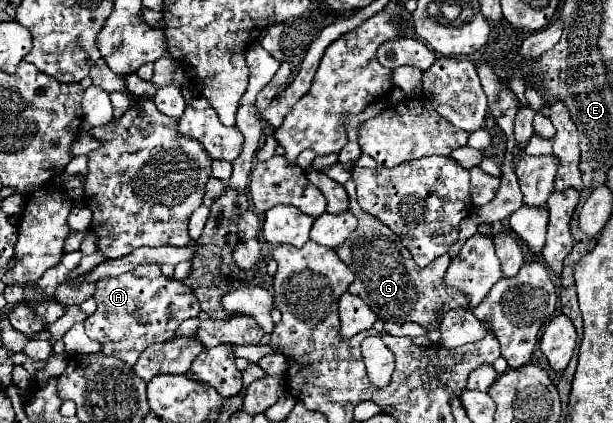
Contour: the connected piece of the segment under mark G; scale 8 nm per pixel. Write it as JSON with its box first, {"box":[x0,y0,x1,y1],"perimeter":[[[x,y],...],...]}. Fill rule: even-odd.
{"box":[335,179,479,329],"perimeter":[[[349,179],[343,187],[349,193],[351,213],[359,221],[353,235],[343,245],[339,245],[335,249],[337,255],[341,257],[341,261],[347,263],[349,269],[357,277],[349,285],[349,293],[359,295],[373,309],[373,313],[385,323],[389,321],[389,323],[399,323],[401,325],[401,323],[407,323],[407,321],[415,321],[415,323],[419,323],[427,329],[437,329],[447,311],[467,305],[467,297],[461,291],[445,287],[441,283],[441,277],[445,275],[449,263],[457,257],[457,253],[463,247],[465,239],[469,239],[471,235],[477,233],[479,219],[477,219],[475,213],[471,213],[469,217],[465,217],[465,221],[461,221],[459,239],[445,255],[441,255],[437,261],[429,263],[429,267],[419,267],[413,261],[411,253],[401,243],[401,239],[389,227],[385,227],[385,223],[381,223],[377,217],[365,213],[359,207],[359,201],[357,201],[357,195],[355,195],[355,183]]]}

